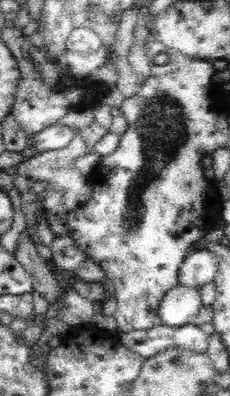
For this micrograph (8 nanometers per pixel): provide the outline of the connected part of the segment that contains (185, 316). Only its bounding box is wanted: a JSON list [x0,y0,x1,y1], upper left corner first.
[158,283,202,328]

